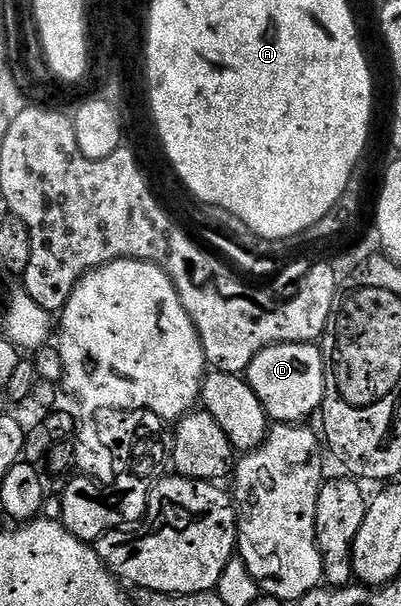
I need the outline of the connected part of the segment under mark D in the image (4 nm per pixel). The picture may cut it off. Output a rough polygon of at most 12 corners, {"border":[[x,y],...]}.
{"border":[[320,345],[265,348],[247,367],[274,423],[304,423],[326,399]]}

